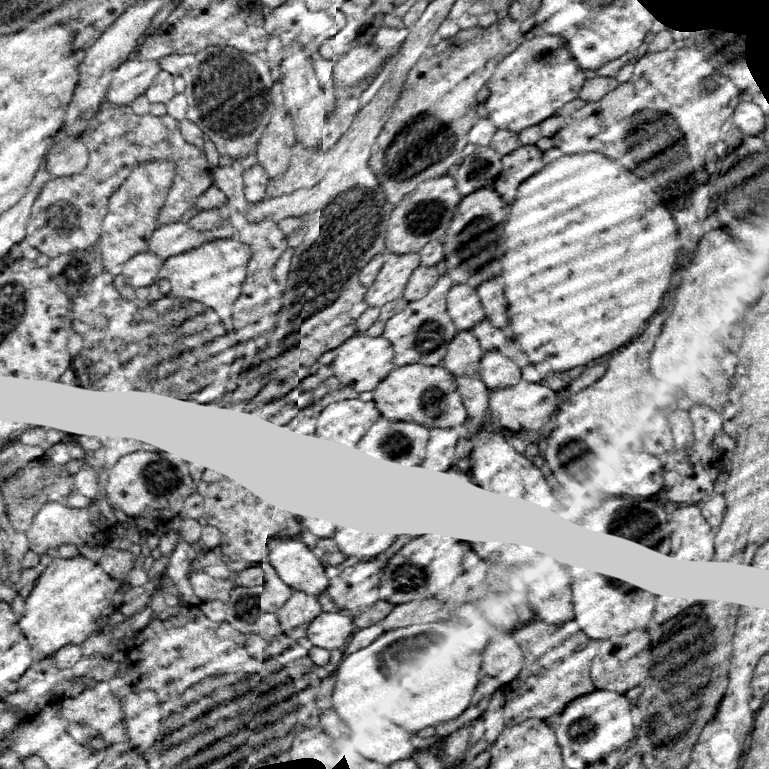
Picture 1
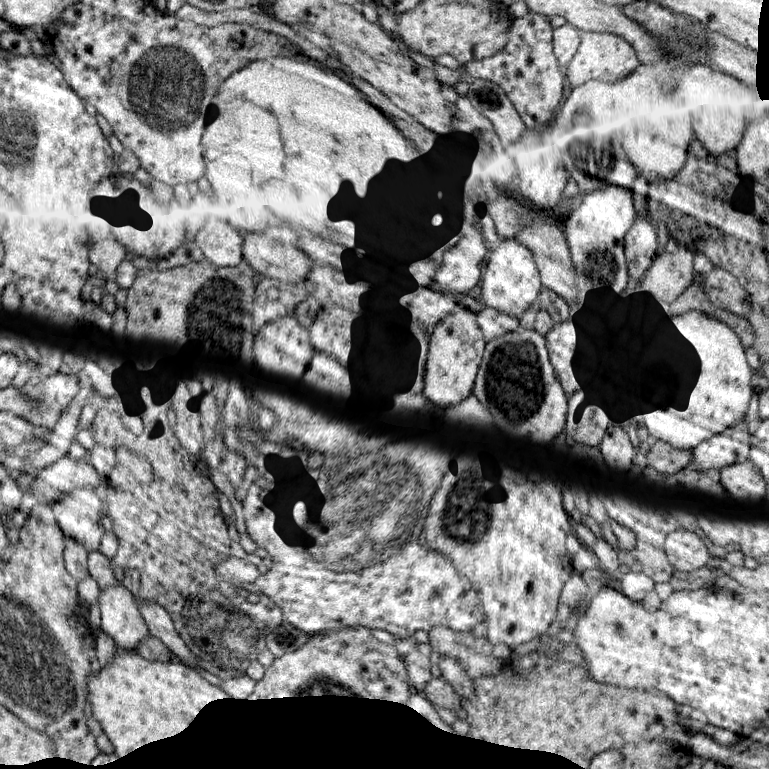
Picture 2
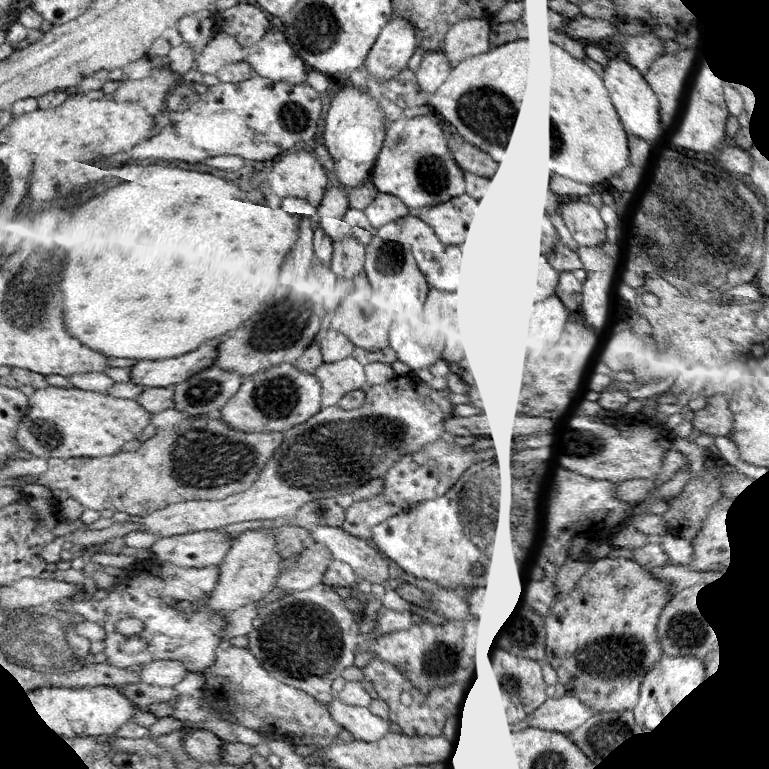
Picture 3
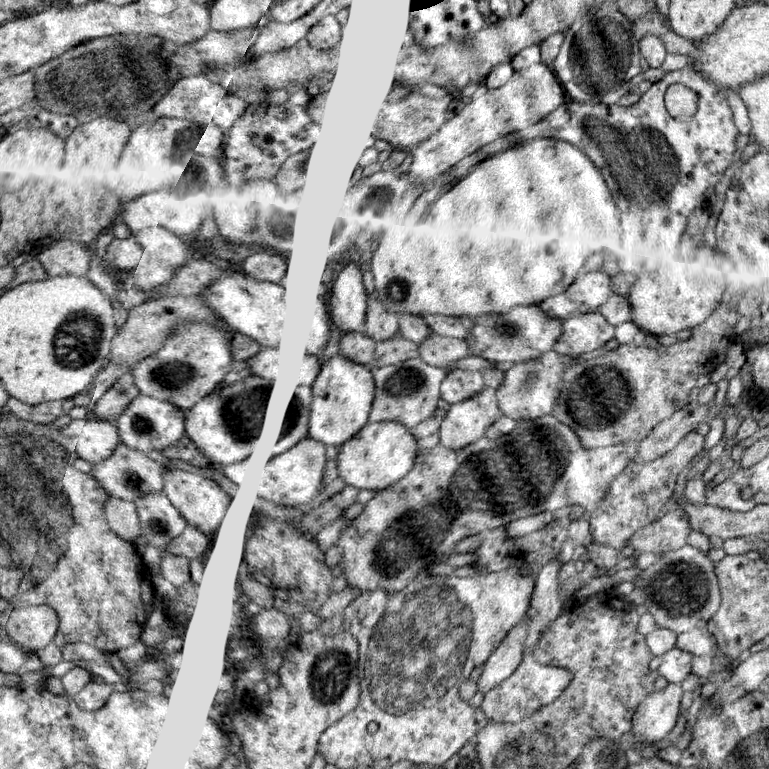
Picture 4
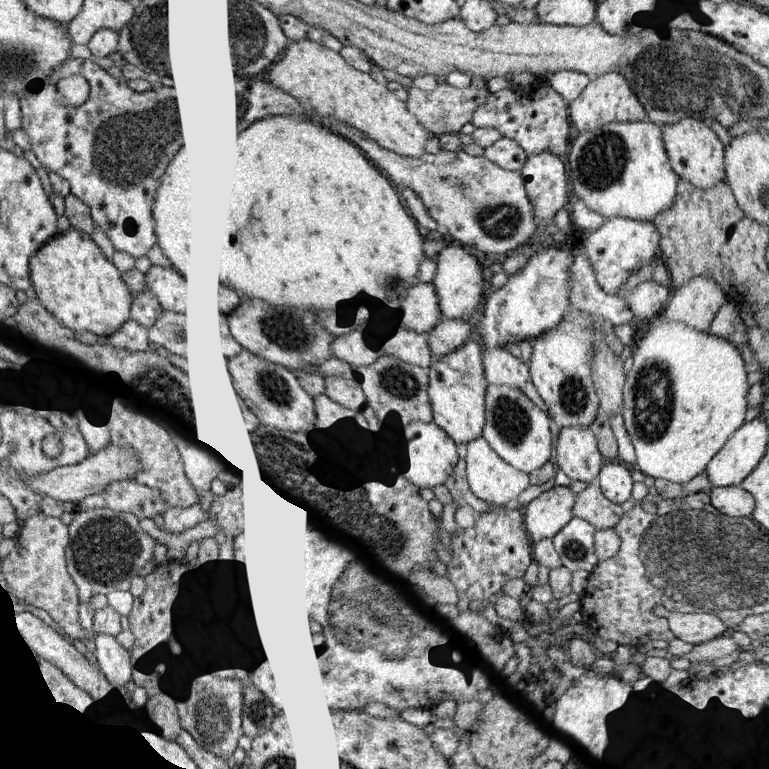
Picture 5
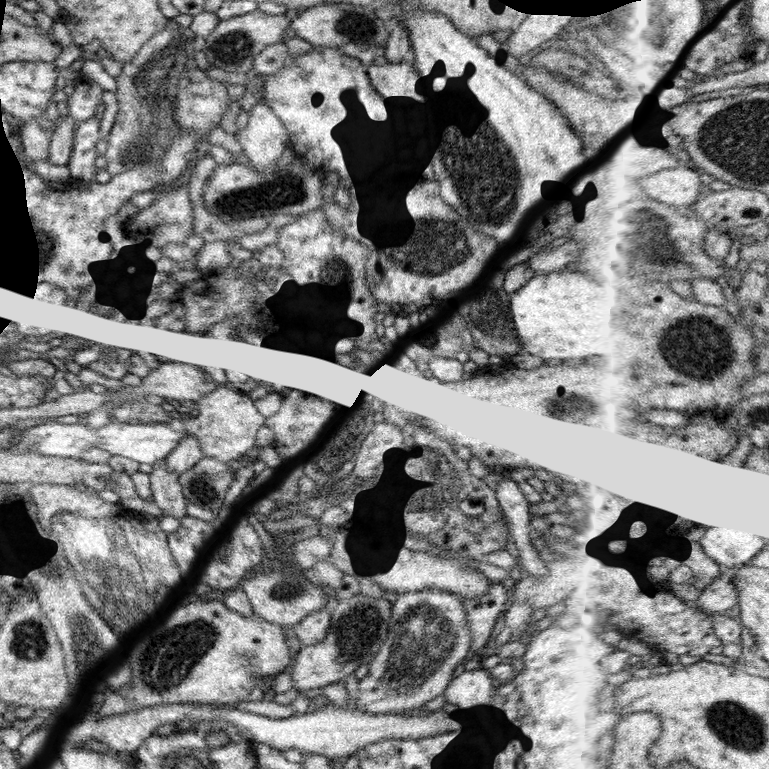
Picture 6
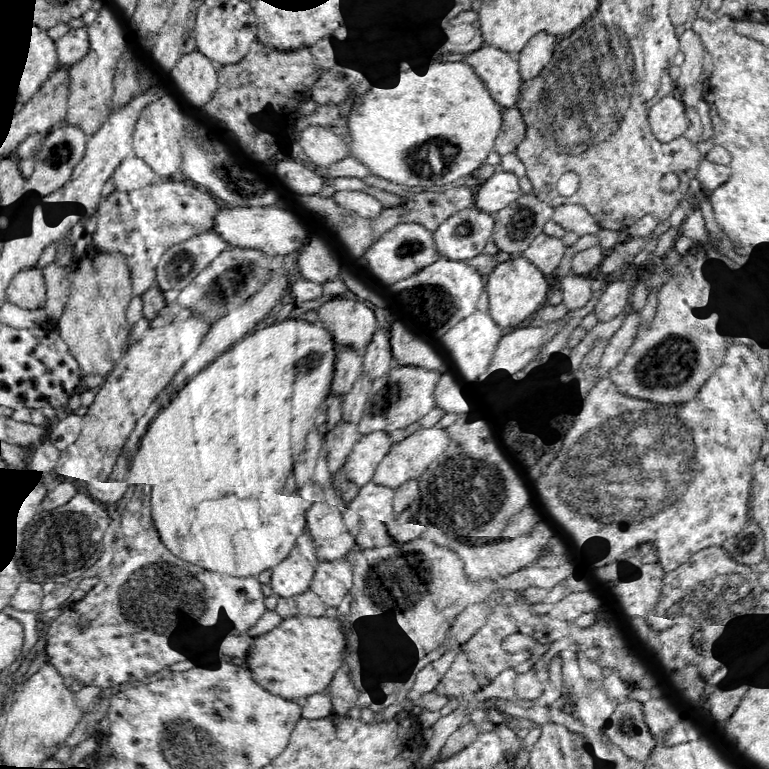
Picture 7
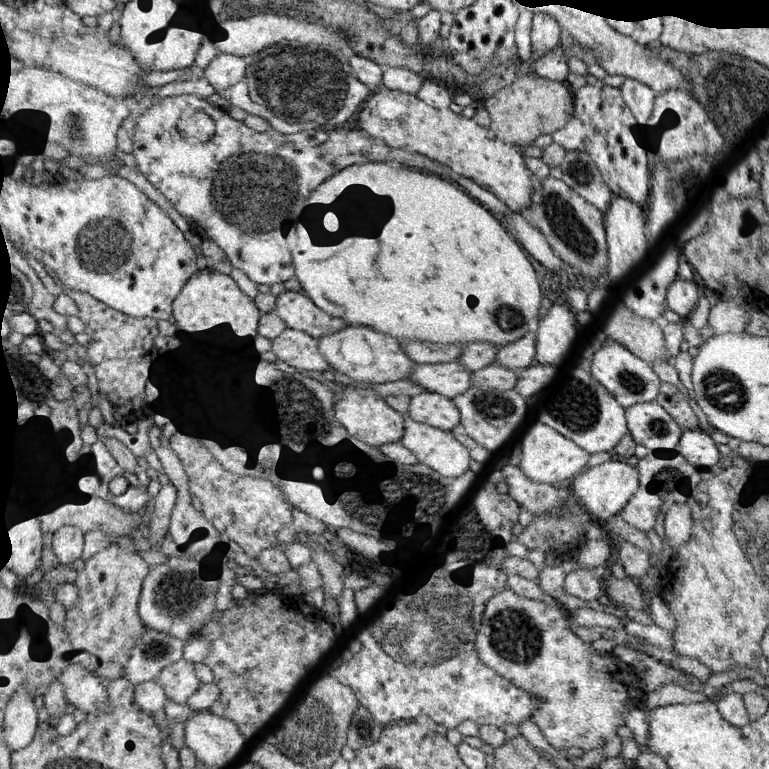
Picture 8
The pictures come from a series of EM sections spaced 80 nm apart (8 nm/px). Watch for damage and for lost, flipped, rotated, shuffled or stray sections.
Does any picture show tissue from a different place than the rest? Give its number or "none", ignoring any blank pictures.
6

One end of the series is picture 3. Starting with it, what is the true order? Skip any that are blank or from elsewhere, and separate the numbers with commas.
3, 1, 5, 4, 8, 7, 2

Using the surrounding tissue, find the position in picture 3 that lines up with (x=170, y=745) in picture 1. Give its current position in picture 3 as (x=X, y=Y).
(x=725, y=273)

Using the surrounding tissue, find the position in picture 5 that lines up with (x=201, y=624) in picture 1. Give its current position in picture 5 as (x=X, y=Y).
(x=599, y=590)

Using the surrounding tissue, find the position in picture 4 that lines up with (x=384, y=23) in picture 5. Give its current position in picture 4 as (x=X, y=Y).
(x=475, y=39)

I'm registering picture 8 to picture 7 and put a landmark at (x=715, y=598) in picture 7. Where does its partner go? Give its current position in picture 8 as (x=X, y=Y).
(x=316, y=726)

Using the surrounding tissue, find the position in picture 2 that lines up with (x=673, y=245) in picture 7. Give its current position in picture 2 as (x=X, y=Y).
(x=570, y=527)

